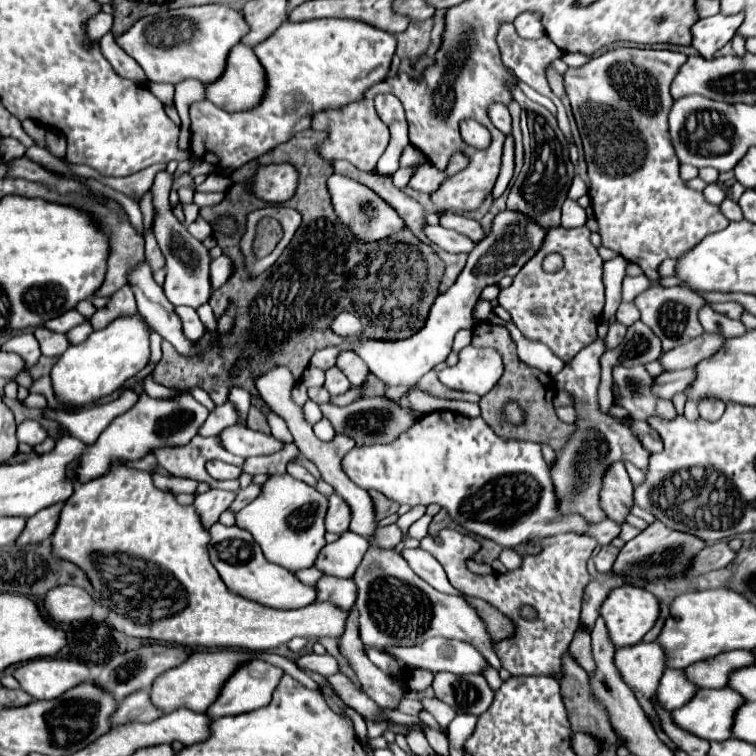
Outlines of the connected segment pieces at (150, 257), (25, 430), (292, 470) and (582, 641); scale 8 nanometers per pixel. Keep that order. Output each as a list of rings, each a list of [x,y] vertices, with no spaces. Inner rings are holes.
[[[153,228],[145,230],[145,254],[147,254],[147,264],[149,264],[153,270],[157,270],[157,268],[161,268],[161,266],[165,264],[165,258],[163,258],[163,254],[161,254],[159,246],[157,246],[155,236],[153,236]]]
[[[25,420],[25,422],[21,422],[21,424],[17,426],[17,440],[19,440],[19,442],[25,442],[25,444],[35,446],[35,444],[43,442],[45,438],[47,438],[47,432],[45,432],[45,430],[41,428],[41,424],[35,422],[35,420]]]
[[[289,462],[289,464],[287,464],[287,474],[291,474],[291,476],[297,478],[297,480],[303,480],[303,482],[309,484],[309,486],[315,486],[315,484],[317,484],[317,480],[315,480],[301,464],[297,464],[297,462]]]
[[[579,628],[575,638],[573,638],[573,644],[569,646],[569,656],[575,658],[577,664],[581,664],[581,668],[591,676],[595,672],[595,660],[593,660],[593,654],[591,654],[591,640],[589,640],[589,632]]]

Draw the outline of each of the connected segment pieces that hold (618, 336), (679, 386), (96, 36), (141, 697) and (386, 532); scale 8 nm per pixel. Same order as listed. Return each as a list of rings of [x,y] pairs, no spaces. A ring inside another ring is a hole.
[[[613,322],[613,324],[609,326],[607,338],[605,338],[605,342],[607,342],[607,348],[615,348],[615,346],[617,346],[617,344],[623,340],[625,332],[627,332],[627,326],[623,326],[621,322]]]
[[[685,368],[685,370],[675,370],[675,372],[665,372],[655,378],[655,394],[661,398],[673,398],[677,392],[683,392],[691,386],[695,380],[695,368]]]
[[[99,12],[91,20],[87,20],[87,38],[89,38],[89,44],[99,42],[103,38],[103,34],[107,34],[111,30],[111,24],[113,24],[113,16],[105,14],[105,12]]]
[[[137,690],[135,694],[129,694],[117,708],[117,712],[111,718],[111,724],[127,724],[127,722],[153,722],[163,712],[153,706],[149,698],[149,690]]]
[[[389,524],[385,528],[377,528],[375,532],[375,544],[377,546],[383,546],[383,548],[393,548],[401,542],[403,538],[403,532],[397,524]]]

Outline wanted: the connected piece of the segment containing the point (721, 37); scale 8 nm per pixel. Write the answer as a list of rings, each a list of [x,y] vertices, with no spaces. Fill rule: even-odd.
[[[715,14],[711,18],[703,18],[693,26],[693,48],[707,60],[715,56],[719,48],[723,48],[743,24],[745,14]]]

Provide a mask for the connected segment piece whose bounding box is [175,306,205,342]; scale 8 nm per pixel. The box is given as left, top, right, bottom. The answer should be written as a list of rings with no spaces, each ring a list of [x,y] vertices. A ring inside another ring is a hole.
[[[179,306],[175,310],[177,310],[177,314],[179,314],[181,322],[183,322],[183,330],[185,330],[187,338],[191,338],[193,342],[199,342],[203,338],[203,334],[205,334],[205,328],[203,328],[197,312],[191,310],[189,306]]]

